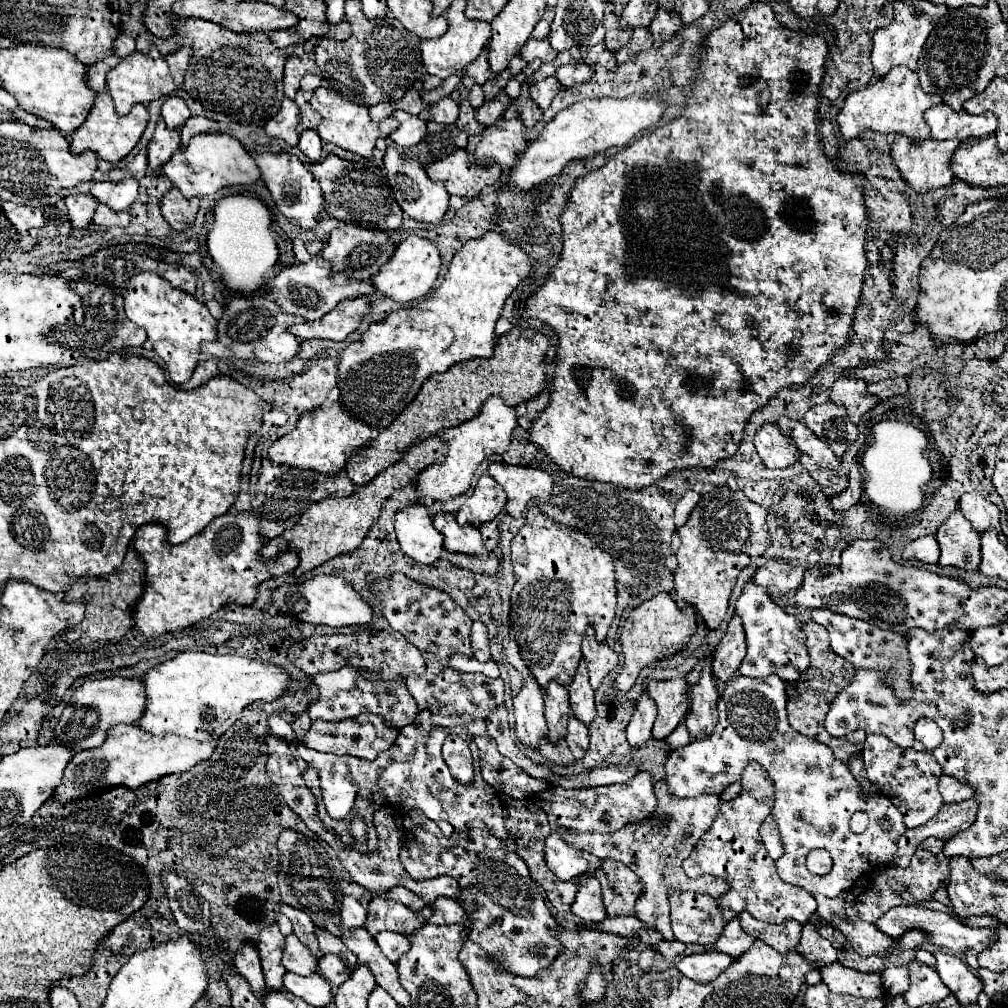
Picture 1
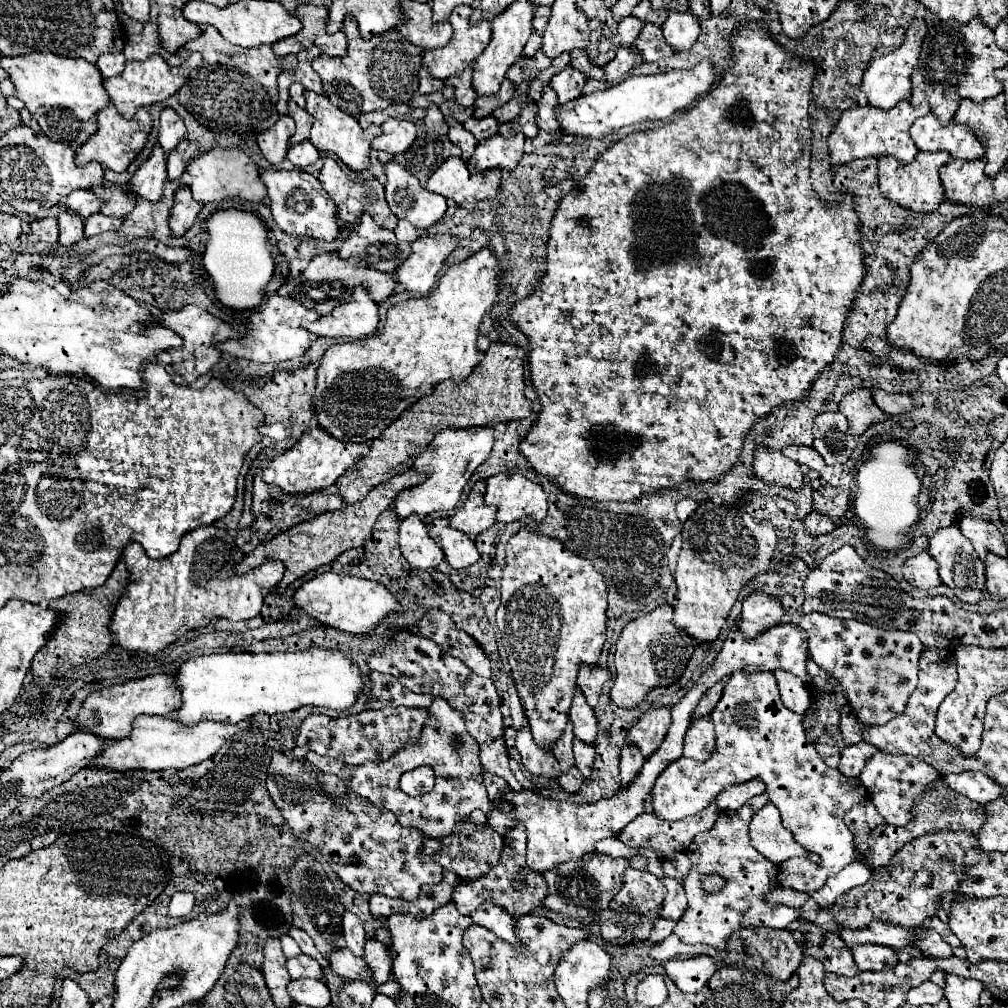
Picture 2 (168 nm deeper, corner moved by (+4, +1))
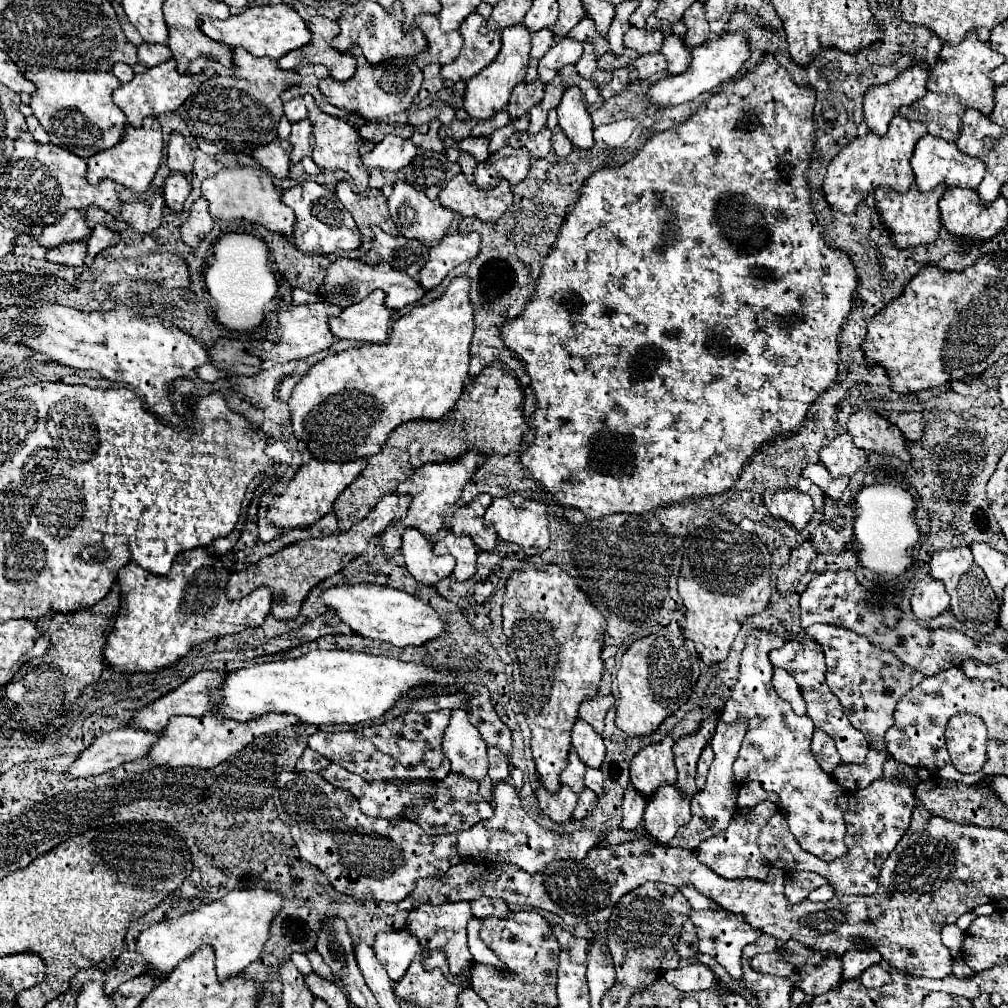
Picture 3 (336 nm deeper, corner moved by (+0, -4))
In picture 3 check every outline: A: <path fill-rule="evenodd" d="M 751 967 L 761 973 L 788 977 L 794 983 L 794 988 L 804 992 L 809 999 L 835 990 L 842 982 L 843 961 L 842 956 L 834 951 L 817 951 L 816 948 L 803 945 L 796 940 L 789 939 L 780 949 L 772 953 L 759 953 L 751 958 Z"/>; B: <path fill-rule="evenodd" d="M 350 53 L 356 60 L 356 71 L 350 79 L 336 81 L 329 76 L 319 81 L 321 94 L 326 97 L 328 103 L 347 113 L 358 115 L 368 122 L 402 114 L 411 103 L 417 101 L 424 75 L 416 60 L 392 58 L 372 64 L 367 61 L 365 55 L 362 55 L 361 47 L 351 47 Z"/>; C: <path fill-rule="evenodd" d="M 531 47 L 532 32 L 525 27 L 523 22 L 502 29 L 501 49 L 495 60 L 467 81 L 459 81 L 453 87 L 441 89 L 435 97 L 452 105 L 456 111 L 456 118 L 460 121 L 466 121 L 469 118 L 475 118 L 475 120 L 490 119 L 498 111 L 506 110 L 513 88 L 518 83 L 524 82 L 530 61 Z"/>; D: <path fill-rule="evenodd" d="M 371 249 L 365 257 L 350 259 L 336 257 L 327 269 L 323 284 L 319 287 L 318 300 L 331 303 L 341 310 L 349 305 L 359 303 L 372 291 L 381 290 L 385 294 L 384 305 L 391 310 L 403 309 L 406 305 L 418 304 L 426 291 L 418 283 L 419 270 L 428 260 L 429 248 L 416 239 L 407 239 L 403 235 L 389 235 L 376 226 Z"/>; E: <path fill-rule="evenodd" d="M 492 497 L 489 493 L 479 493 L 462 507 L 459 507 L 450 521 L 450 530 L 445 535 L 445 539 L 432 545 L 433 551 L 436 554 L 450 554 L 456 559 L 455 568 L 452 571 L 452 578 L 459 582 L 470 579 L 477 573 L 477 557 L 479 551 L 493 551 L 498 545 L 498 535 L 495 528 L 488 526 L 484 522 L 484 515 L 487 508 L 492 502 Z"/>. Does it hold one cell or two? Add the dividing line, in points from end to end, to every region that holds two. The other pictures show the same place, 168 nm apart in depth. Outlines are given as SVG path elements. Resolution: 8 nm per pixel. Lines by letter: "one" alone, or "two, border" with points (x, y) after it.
A: one
B: one
C: two, border (466, 81), (463, 106), (470, 117)
D: two, border (361, 260), (375, 264), (381, 261), (386, 262), (417, 280)
E: two, border (449, 530), (457, 535), (467, 535), (479, 550)

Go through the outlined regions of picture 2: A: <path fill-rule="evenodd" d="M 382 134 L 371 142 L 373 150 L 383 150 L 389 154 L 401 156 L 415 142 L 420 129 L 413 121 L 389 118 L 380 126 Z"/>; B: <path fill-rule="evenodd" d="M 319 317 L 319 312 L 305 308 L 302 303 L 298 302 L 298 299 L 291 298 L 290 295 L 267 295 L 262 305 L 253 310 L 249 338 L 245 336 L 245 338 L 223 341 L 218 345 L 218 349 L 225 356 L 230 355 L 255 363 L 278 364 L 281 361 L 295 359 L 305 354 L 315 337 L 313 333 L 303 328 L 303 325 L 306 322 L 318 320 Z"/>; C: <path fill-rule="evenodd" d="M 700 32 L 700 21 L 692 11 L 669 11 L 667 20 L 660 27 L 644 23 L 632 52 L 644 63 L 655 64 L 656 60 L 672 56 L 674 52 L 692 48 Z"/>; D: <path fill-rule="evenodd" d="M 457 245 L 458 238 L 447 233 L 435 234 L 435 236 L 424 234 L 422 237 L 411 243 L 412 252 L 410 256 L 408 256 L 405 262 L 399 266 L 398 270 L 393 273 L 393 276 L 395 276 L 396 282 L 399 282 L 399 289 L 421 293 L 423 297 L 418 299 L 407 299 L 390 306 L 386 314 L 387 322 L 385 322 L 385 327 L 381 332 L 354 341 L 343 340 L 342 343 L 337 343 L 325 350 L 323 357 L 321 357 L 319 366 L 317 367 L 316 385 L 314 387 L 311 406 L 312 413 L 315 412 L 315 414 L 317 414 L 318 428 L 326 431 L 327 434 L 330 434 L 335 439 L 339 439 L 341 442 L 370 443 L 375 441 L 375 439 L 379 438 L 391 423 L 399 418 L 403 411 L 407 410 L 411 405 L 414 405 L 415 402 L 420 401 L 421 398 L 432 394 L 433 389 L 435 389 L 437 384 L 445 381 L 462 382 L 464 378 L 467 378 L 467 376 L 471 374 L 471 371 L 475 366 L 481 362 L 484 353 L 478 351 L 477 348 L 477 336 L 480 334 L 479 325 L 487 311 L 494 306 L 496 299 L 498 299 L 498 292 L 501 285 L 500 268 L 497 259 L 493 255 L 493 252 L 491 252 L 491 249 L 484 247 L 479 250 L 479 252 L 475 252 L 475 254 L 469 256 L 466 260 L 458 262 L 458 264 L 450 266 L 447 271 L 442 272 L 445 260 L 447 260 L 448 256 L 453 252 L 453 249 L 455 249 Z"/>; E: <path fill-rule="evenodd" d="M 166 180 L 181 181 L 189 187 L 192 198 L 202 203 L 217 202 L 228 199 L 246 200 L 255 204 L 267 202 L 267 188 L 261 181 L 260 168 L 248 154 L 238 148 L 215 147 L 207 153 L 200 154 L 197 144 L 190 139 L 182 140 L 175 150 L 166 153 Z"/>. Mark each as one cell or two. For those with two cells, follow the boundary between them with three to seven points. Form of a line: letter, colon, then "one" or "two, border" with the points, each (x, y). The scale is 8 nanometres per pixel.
A: one
B: one
C: two, border (660, 27), (662, 37), (673, 52)
D: two, border (441, 271), (438, 274), (436, 283), (423, 296)
E: two, border (200, 154), (187, 163), (182, 175), (183, 179)

